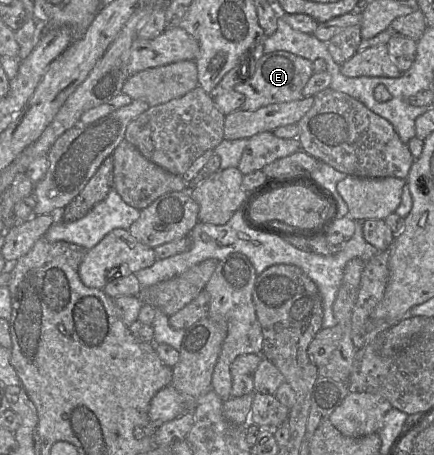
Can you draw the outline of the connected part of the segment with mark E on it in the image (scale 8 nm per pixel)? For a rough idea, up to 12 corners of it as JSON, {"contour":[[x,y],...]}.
{"contour":[[265,53],[233,89],[241,110],[301,99],[313,62]]}

